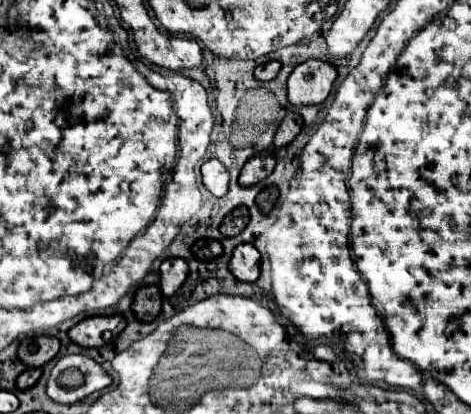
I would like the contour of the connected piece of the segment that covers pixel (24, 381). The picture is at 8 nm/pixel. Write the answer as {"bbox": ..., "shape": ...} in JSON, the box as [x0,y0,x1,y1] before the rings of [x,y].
{"bbox":[16,368,42,390],"shape":[[[26,368],[26,370],[18,376],[16,386],[18,386],[20,390],[28,390],[28,388],[32,388],[32,386],[36,384],[36,380],[40,378],[40,374],[42,374],[42,368]]]}

